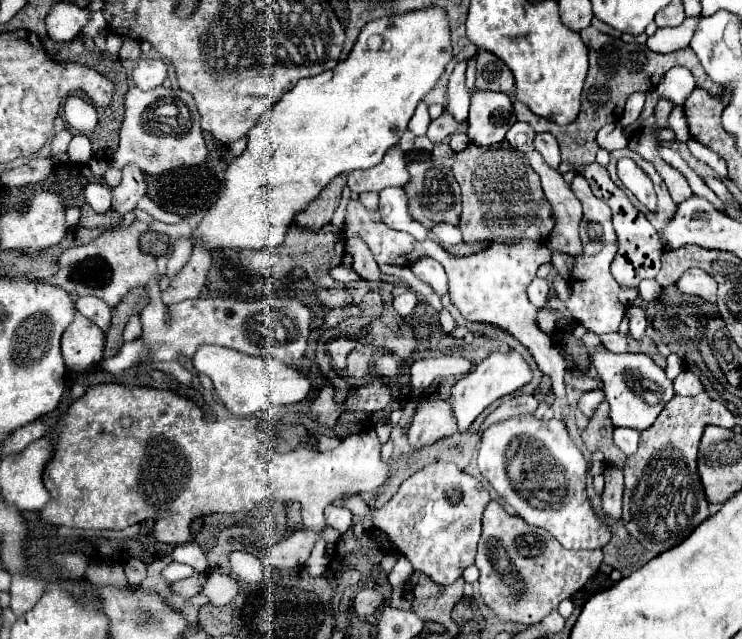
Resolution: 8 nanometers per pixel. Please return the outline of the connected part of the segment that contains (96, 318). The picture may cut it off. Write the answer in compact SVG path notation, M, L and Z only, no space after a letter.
M80 296L76 300L76 308L78 312L82 312L86 318L90 318L102 332L108 332L110 328L110 318L112 318L112 310L108 304L104 304L100 298L96 296Z

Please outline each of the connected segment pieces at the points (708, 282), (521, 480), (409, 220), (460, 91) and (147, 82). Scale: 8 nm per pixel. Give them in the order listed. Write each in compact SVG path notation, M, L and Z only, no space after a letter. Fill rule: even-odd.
M692 268L684 274L684 278L680 278L680 282L676 282L678 290L684 294L694 294L700 296L708 302L716 302L716 294L718 294L718 284L716 280L712 280L712 276L700 268Z
M512 416L492 424L488 430L482 432L478 468L480 474L490 482L490 486L516 510L516 514L524 522L548 530L564 548L602 548L610 542L610 526L606 526L604 520L598 518L586 494L588 460L584 460L582 450L570 438L566 424L560 418L538 420L534 416Z
M386 188L380 192L380 216L384 218L384 224L394 230L404 230L416 238L428 236L428 230L410 216L404 188Z
M462 60L454 66L454 72L450 74L450 84L448 84L448 104L446 110L454 114L456 120L466 120L468 110L470 110L470 96L464 86L464 74L468 68L468 60Z
M140 60L132 72L132 84L140 90L152 90L160 86L168 76L166 64L162 60Z

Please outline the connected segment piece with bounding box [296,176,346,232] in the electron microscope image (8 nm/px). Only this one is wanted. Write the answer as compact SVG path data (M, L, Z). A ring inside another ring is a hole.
M346 176L334 178L320 192L320 198L316 198L316 202L312 202L304 214L298 214L296 226L316 232L316 230L324 228L326 224L330 224L330 220L332 220L332 216L340 204L340 192L342 192L344 184L346 184Z

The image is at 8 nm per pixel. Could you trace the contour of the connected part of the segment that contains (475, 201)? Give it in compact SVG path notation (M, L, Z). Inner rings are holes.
M508 142L500 146L468 146L456 154L452 166L462 188L462 218L460 230L464 242L518 242L532 238L544 242L552 232L552 210L544 198L538 174L528 166L528 160Z

